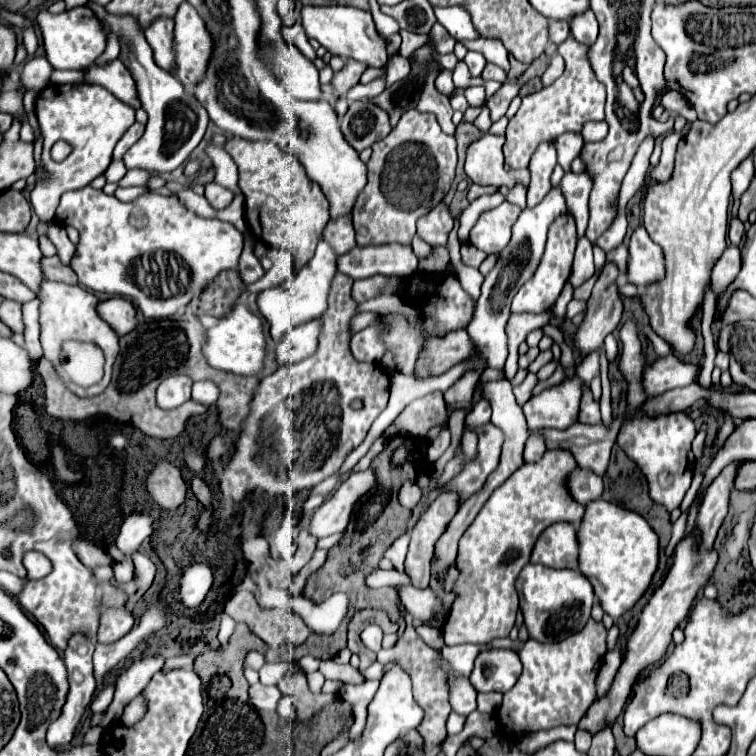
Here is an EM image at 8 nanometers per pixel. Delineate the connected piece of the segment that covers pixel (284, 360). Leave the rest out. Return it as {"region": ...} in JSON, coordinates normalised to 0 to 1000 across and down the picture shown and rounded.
{"region":[[[410,423],[394,434],[386,434],[362,460],[370,481],[392,481],[405,471],[413,471],[421,458],[423,426]]]}

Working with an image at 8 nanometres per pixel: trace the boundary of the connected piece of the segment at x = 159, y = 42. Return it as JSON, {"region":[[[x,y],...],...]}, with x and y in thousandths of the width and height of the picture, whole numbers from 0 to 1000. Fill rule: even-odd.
{"region":[[[209,24],[198,37],[190,40],[196,58],[204,66],[204,79],[217,93],[230,93],[230,66],[228,66],[228,45],[230,42],[230,26],[225,24]]]}

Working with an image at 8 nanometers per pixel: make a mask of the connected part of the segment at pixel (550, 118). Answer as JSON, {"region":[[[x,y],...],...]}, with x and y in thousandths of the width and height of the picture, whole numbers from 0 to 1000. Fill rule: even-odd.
{"region":[[[759,50],[746,53],[738,61],[738,71],[749,77],[746,98],[733,111],[690,130],[688,146],[669,169],[667,212],[675,222],[696,222],[704,201],[714,188],[730,188],[735,180],[746,175],[767,175],[770,167],[780,159],[799,159],[802,119],[786,103],[780,82],[775,79],[775,69],[775,58],[767,58]]]}

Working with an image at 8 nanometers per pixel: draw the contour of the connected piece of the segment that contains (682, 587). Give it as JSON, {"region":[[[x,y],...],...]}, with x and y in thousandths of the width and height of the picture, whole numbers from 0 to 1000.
{"region":[[[910,709],[907,714],[897,717],[894,728],[892,728],[892,735],[889,735],[889,751],[878,767],[878,772],[865,783],[865,788],[860,791],[860,796],[854,799],[854,804],[849,807],[847,812],[847,820],[844,820],[844,828],[841,833],[833,839],[831,844],[831,854],[828,854],[828,870],[810,902],[810,910],[804,913],[804,918],[794,926],[788,926],[778,942],[770,947],[767,952],[767,963],[772,966],[780,966],[783,971],[788,971],[796,960],[802,958],[810,958],[815,952],[815,947],[823,944],[823,937],[833,921],[833,910],[836,910],[836,902],[849,892],[852,884],[857,881],[865,881],[876,873],[876,868],[881,865],[881,860],[886,857],[889,852],[889,836],[892,831],[897,828],[905,828],[910,812],[913,812],[913,804],[915,804],[915,796],[921,791],[921,786],[931,778],[931,772],[939,767],[942,757],[944,757],[944,749],[950,743],[950,733],[947,728],[939,728],[939,730],[931,730],[931,728],[923,728],[923,709]]]}

